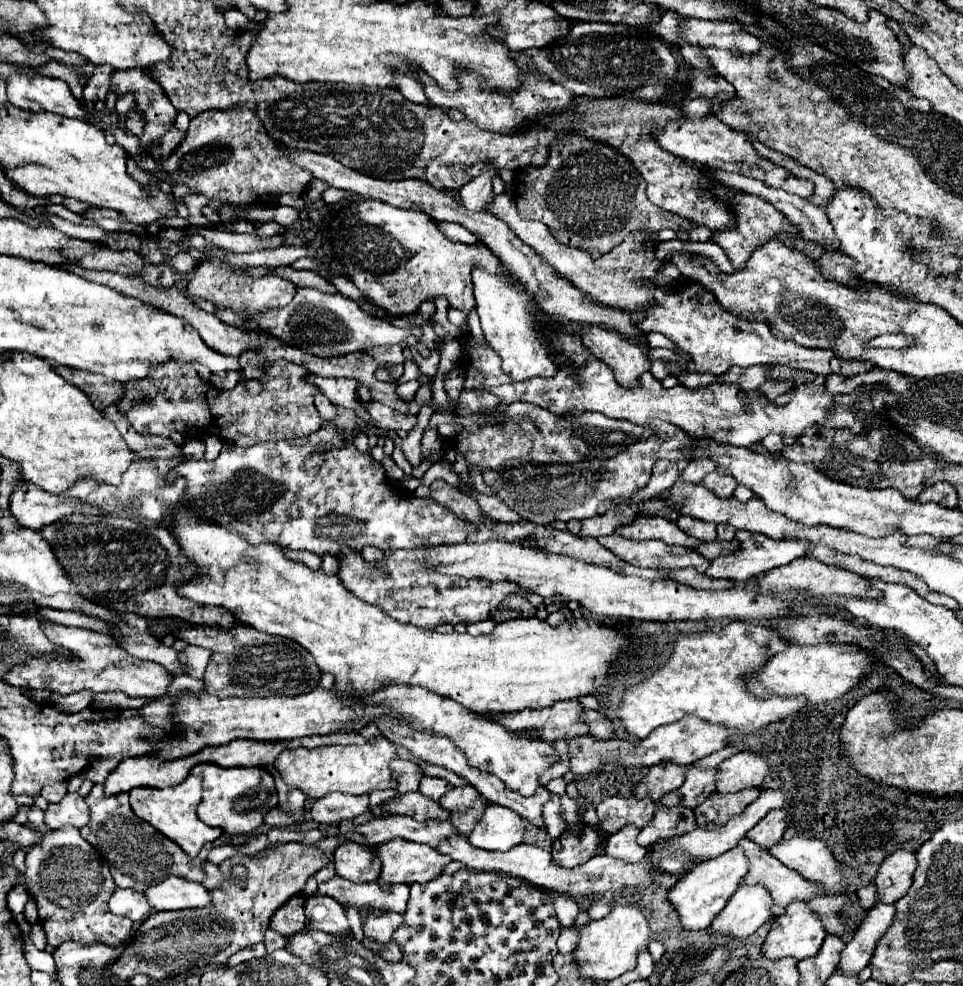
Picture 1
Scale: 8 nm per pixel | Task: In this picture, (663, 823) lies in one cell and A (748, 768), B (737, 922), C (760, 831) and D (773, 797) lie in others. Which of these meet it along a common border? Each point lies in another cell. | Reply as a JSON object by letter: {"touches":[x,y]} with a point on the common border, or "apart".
{"A":"apart","B":"apart","C":"apart","D":{"touches":[672,837]}}

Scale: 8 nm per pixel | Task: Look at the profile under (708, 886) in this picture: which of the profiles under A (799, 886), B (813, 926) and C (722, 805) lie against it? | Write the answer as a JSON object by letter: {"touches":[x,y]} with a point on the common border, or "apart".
{"A":{"touches":[748,863]},"B":"apart","C":"apart"}

